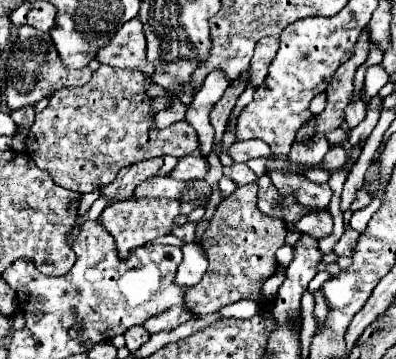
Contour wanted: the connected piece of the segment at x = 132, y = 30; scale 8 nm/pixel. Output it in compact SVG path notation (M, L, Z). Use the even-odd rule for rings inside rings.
M138 18L128 20L116 32L116 36L108 40L106 48L100 48L96 58L102 64L110 64L116 68L138 68L148 74L152 74L154 70L154 66L146 60L146 40Z

